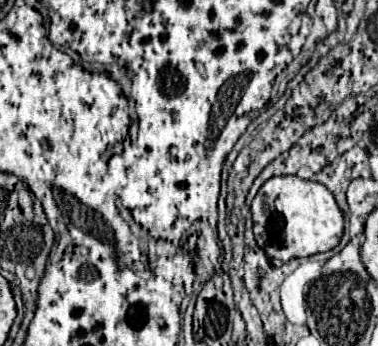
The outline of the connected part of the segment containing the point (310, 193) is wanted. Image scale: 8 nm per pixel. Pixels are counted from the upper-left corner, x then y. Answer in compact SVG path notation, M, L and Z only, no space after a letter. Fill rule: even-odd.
M275 176L267 180L259 188L251 212L255 240L271 260L289 262L293 258L329 252L343 236L345 218L333 194L323 184L301 180L299 176Z

